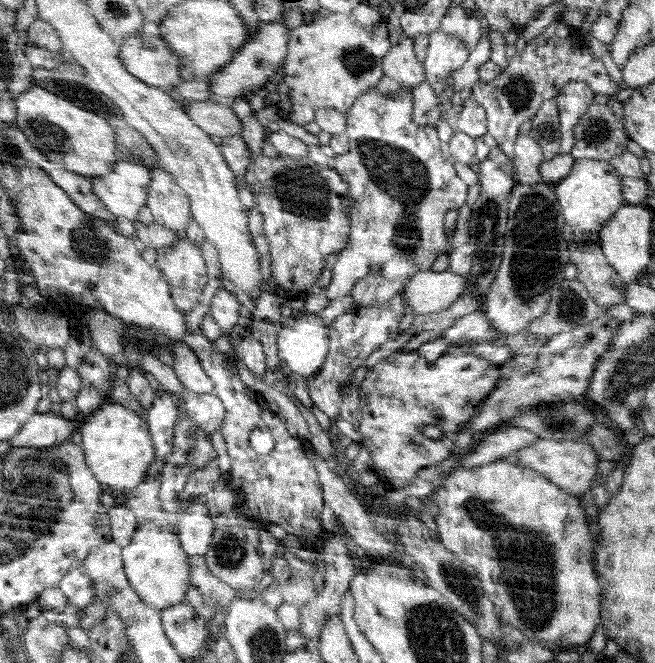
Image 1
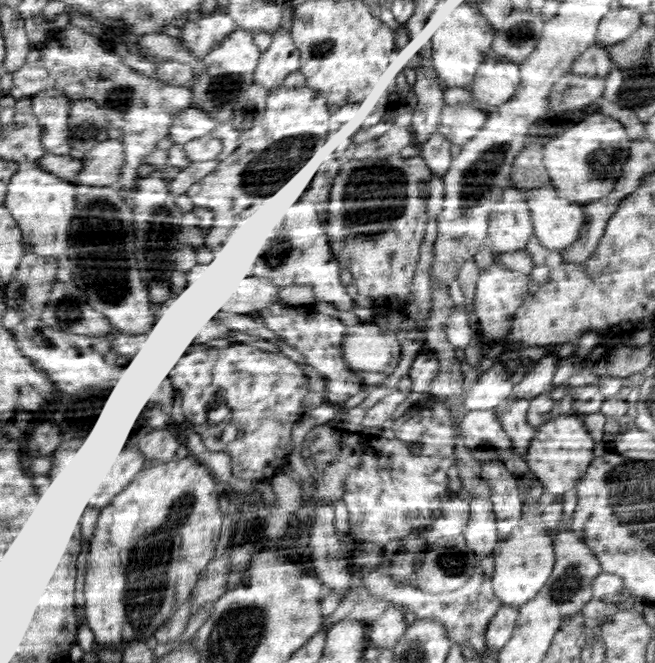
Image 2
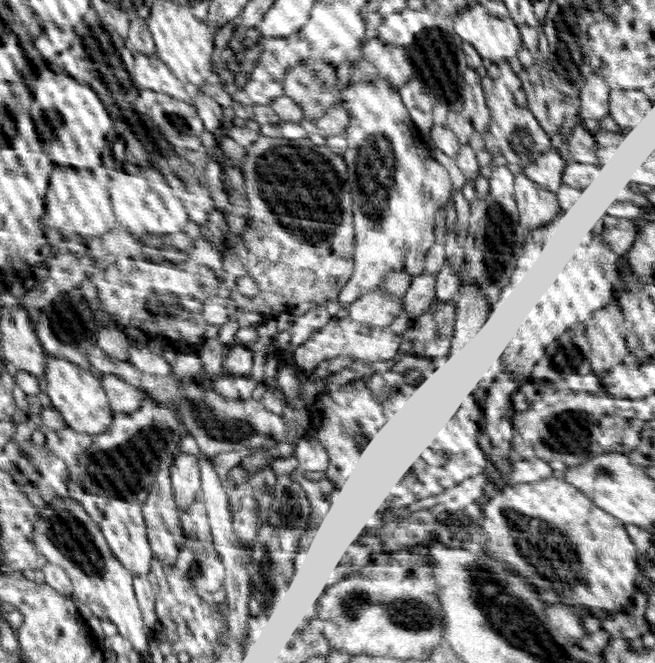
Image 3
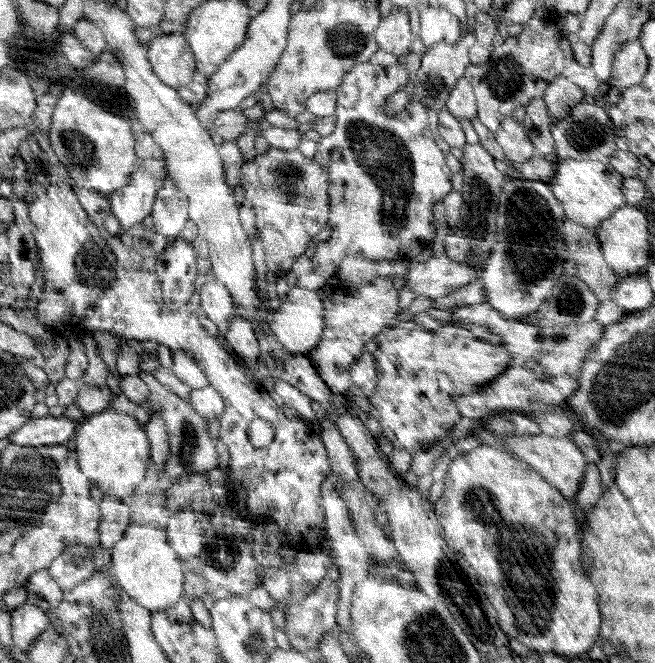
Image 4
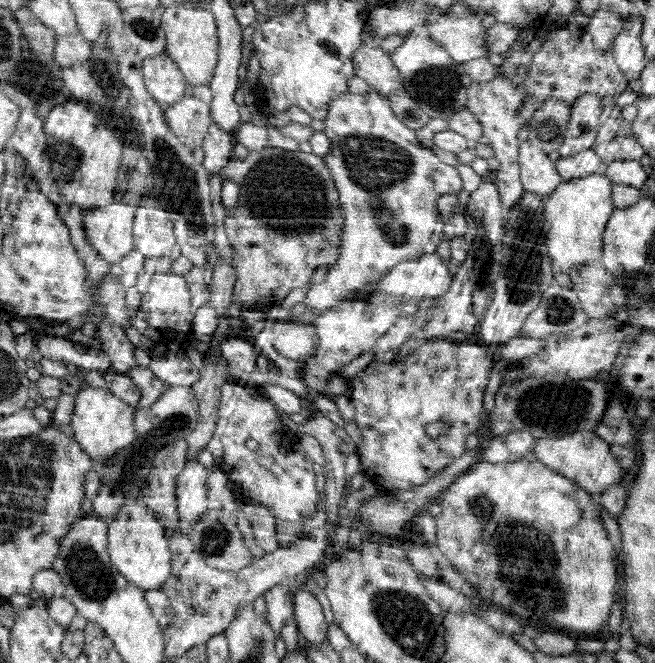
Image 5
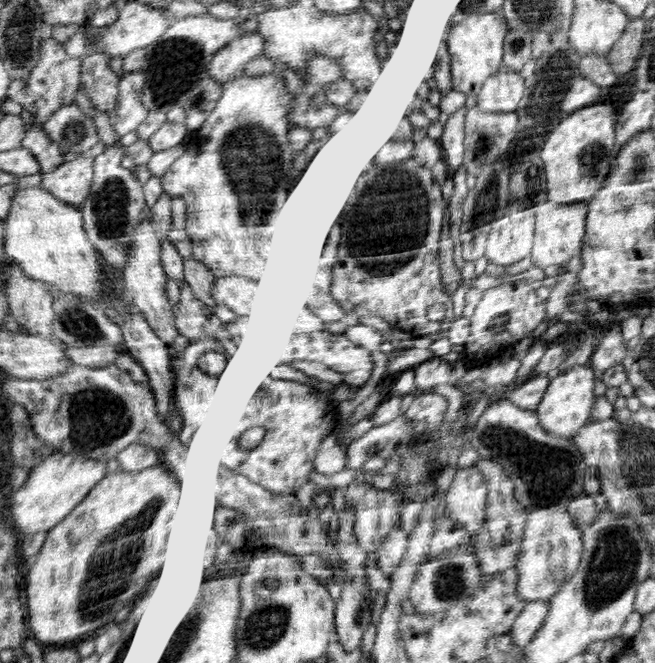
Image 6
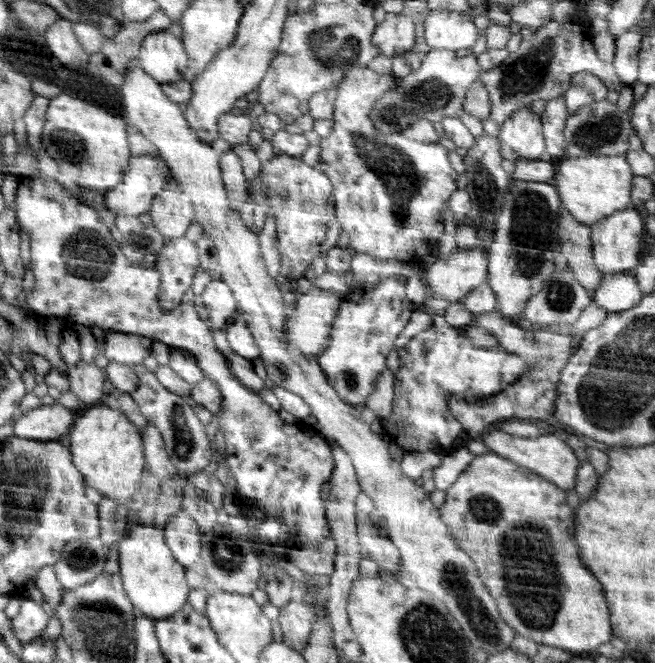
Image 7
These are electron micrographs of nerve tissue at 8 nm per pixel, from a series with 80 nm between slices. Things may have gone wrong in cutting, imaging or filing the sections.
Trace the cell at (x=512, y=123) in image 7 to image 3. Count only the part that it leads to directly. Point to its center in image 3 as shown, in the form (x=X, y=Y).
(x=535, y=205)

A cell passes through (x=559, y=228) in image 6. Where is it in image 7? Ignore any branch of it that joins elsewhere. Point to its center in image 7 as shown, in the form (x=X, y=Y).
(x=147, y=176)

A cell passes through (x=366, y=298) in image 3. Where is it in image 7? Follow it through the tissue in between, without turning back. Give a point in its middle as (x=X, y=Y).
(x=453, y=278)

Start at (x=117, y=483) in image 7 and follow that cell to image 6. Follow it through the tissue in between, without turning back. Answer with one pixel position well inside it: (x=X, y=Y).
(x=564, y=406)

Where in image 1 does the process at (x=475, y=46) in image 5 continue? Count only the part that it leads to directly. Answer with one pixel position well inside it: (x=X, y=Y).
(x=456, y=21)

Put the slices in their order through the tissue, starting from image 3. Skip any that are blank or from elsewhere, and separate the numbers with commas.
3, 6, 5, 2, 1, 4, 7

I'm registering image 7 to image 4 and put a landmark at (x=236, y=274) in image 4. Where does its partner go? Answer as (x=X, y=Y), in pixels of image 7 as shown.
(x=246, y=281)

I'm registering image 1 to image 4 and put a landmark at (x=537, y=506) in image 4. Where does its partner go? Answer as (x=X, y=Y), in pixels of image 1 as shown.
(x=538, y=507)

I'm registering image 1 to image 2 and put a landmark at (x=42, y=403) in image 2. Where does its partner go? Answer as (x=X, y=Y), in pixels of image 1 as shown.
(x=614, y=400)

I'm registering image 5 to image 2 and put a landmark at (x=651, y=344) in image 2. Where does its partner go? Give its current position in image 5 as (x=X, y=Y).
(x=18, y=334)

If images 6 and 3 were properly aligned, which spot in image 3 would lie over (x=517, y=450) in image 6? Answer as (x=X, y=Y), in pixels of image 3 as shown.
(x=140, y=449)

